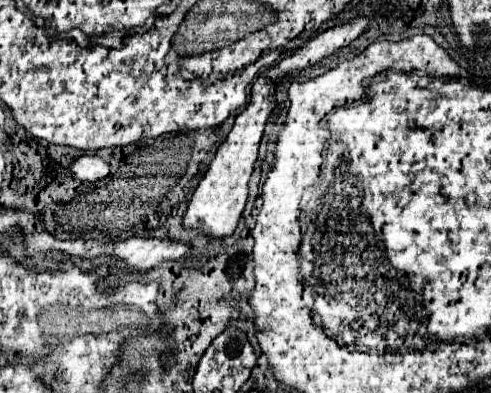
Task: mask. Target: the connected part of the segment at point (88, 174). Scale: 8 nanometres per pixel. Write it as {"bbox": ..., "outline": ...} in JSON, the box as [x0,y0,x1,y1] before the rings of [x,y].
{"bbox":[68,155,110,181],"outline":[[[80,155],[70,163],[68,173],[78,181],[96,181],[110,173],[110,165],[96,155]]]}

